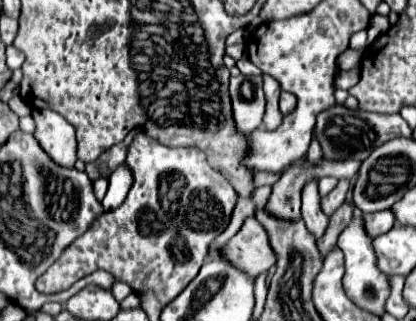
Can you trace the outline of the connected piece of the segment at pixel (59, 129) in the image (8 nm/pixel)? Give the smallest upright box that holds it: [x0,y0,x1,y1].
[32,107,76,167]

